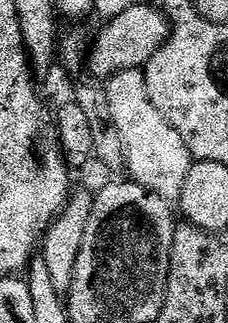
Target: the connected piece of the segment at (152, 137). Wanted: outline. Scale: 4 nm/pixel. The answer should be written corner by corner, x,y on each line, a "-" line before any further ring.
142,70
122,71
106,80
109,97
109,113
113,113
113,122
121,132
121,141
125,141
125,168
130,182
141,184
146,191
157,193
157,197
165,197
178,201
181,189
185,189
185,177
189,177
189,169
193,162
185,141
181,141
181,133
157,113
157,105
149,101
149,93
145,85

